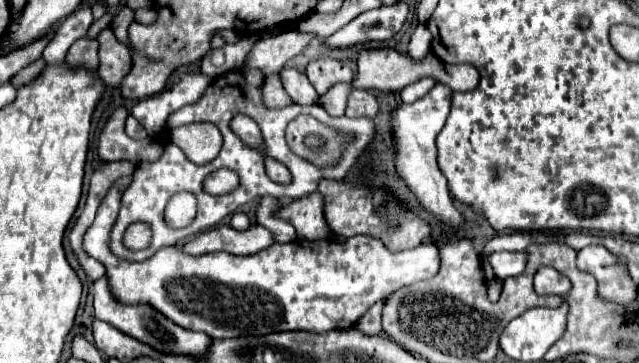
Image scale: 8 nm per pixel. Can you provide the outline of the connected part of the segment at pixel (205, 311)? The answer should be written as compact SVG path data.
M120 177L114 183L114 187L106 193L104 201L98 207L94 225L84 235L84 251L106 267L108 287L116 301L124 301L124 305L146 303L176 325L190 331L204 331L212 339L268 335L278 331L324 333L332 329L350 329L374 303L386 299L400 287L412 285L422 279L430 279L440 265L436 243L392 253L382 245L382 241L372 239L368 235L356 235L348 241L298 239L292 243L274 243L272 247L248 257L236 257L228 253L204 253L194 257L178 247L162 247L158 253L154 253L150 259L142 263L122 261L110 251L110 231L120 211L122 193L130 185L130 181L130 177Z

